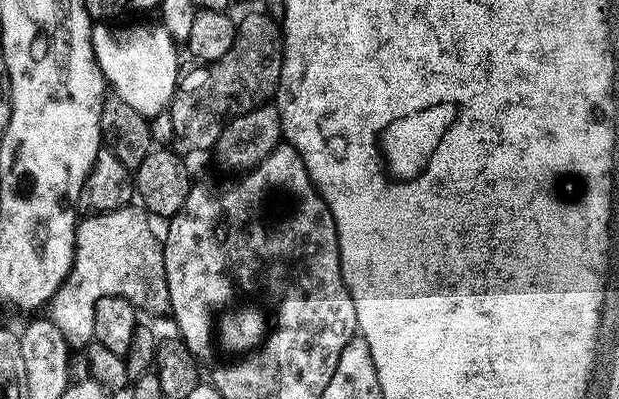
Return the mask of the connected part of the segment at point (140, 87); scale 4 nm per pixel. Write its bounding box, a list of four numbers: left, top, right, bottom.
[92,23,180,119]

